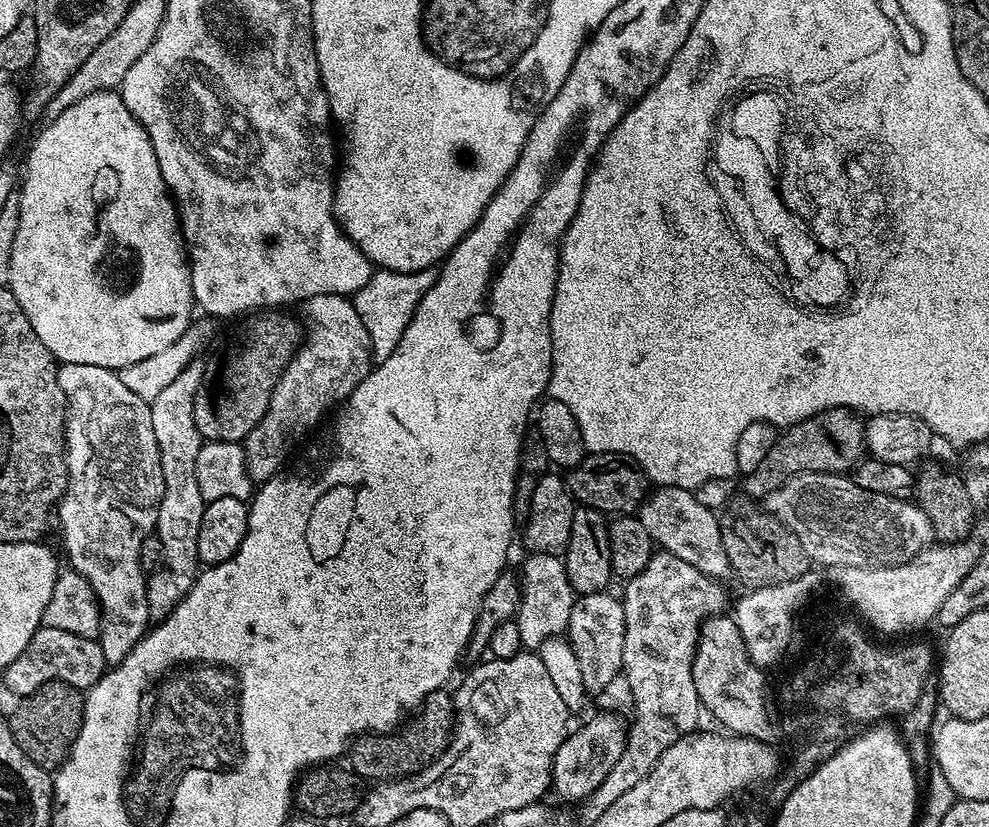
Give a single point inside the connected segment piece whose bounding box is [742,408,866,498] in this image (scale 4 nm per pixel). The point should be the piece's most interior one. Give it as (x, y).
(832, 441)

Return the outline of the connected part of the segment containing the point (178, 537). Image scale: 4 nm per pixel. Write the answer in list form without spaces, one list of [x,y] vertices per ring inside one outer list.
[[[203,363],[187,364],[182,370],[182,374],[178,374],[174,378],[174,382],[170,382],[170,386],[166,386],[162,390],[162,394],[158,394],[158,398],[154,398],[150,402],[150,422],[154,422],[154,438],[158,438],[158,450],[162,462],[162,482],[164,483],[164,493],[158,508],[158,518],[154,529],[154,535],[161,540],[162,566],[156,568],[146,580],[148,606],[153,613],[167,614],[171,612],[180,603],[181,598],[191,590],[198,575],[196,539],[198,538],[198,526],[202,522],[206,502],[198,491],[198,478],[194,478],[194,470],[198,462],[198,450],[202,443],[198,428],[194,426],[194,398],[200,389],[204,369]]]

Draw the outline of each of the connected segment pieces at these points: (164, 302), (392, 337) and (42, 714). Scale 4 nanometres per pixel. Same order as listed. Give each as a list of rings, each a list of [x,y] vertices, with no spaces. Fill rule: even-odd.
[[[95,91],[80,99],[73,99],[68,108],[47,122],[49,124],[37,134],[28,152],[28,165],[22,168],[22,183],[18,188],[20,213],[13,248],[10,250],[6,286],[14,298],[18,298],[22,314],[30,318],[30,326],[34,326],[34,334],[38,334],[42,346],[46,346],[46,350],[50,350],[52,357],[60,364],[85,364],[119,370],[150,358],[150,354],[159,354],[166,350],[166,346],[178,342],[183,332],[189,331],[188,319],[192,316],[192,308],[194,312],[192,270],[186,255],[184,233],[180,231],[180,218],[168,189],[164,187],[154,146],[146,130],[134,118],[134,114],[130,114],[119,91]]]
[[[381,268],[373,271],[370,282],[362,286],[352,297],[354,310],[358,312],[358,318],[362,318],[362,326],[366,326],[366,334],[370,338],[372,347],[372,359],[376,364],[386,362],[398,346],[406,326],[412,321],[414,310],[418,302],[430,290],[434,276],[431,271],[422,272],[391,272],[389,268]]]
[[[52,680],[23,697],[17,704],[20,705],[13,710],[12,716],[7,717],[7,722],[18,746],[22,746],[22,750],[34,763],[48,770],[55,769],[68,755],[80,729],[80,719],[84,716],[81,689]]]

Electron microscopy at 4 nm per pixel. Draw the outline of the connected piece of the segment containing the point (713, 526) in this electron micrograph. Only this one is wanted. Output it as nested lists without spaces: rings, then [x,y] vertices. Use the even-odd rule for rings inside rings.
[[[666,487],[653,489],[638,509],[640,518],[652,541],[663,551],[668,551],[689,562],[699,572],[712,579],[724,580],[731,575],[729,559],[726,558],[719,517],[706,508],[691,489]]]

